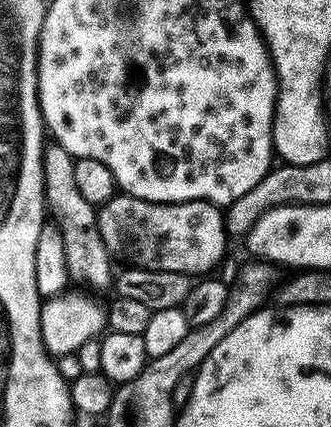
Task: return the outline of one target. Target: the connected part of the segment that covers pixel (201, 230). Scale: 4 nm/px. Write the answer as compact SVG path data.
M119 192L104 206L98 207L97 213L101 240L105 244L107 253L112 259L124 258L127 261L124 263L141 270L181 272L192 276L203 276L214 271L211 269L222 260L223 253L229 245L224 211L212 202L150 202Z

